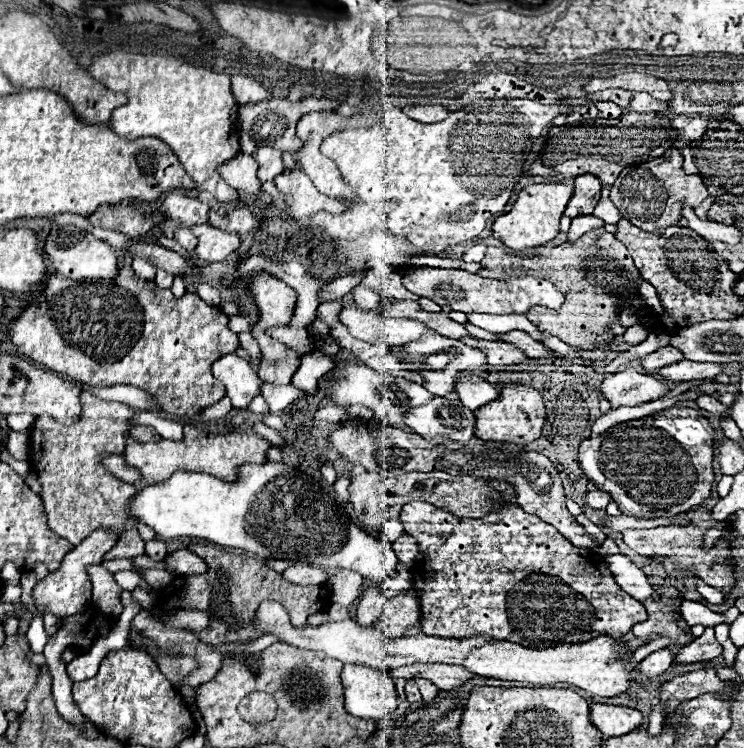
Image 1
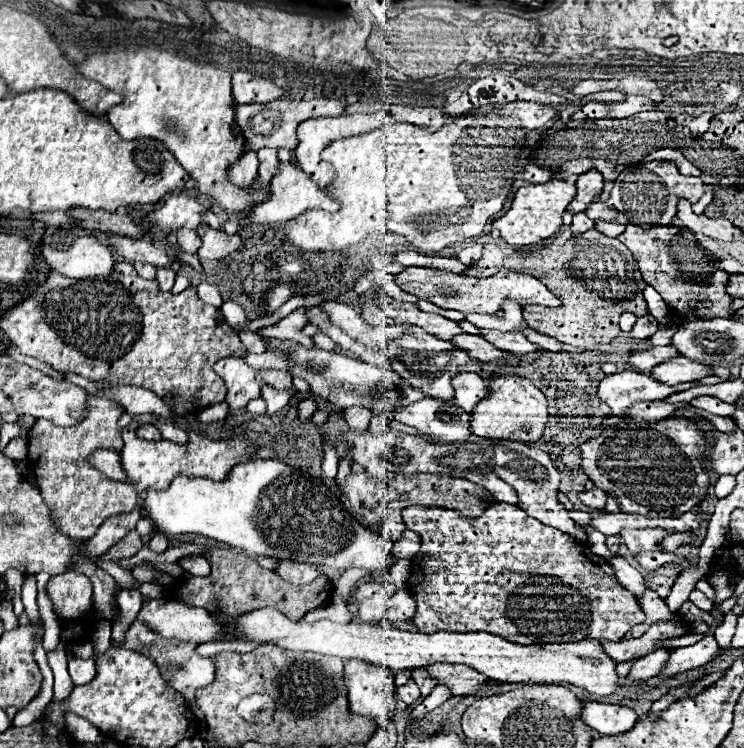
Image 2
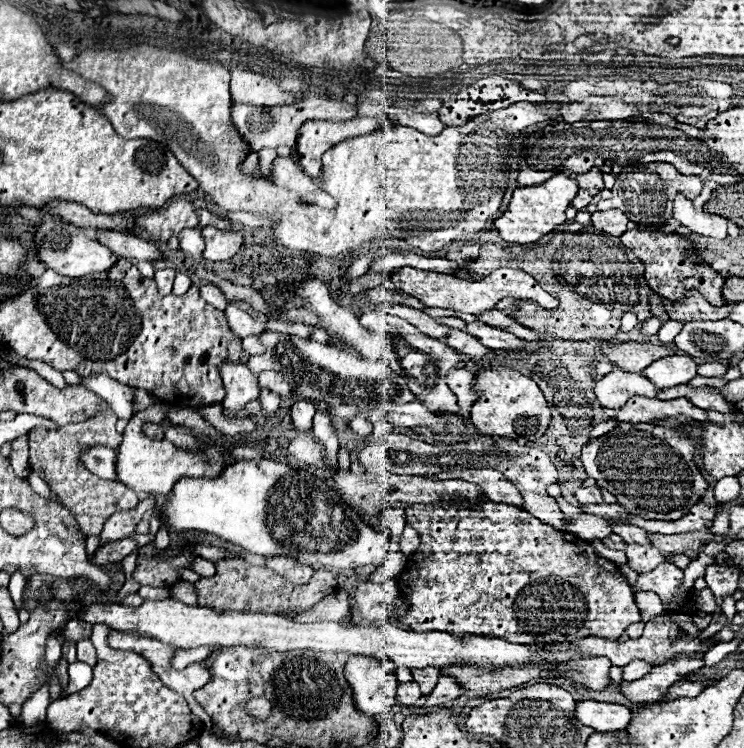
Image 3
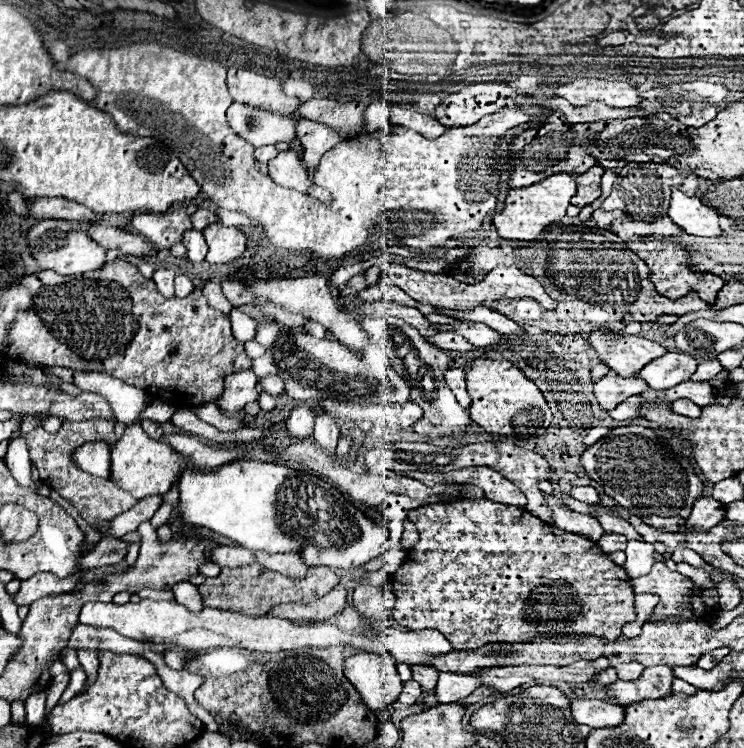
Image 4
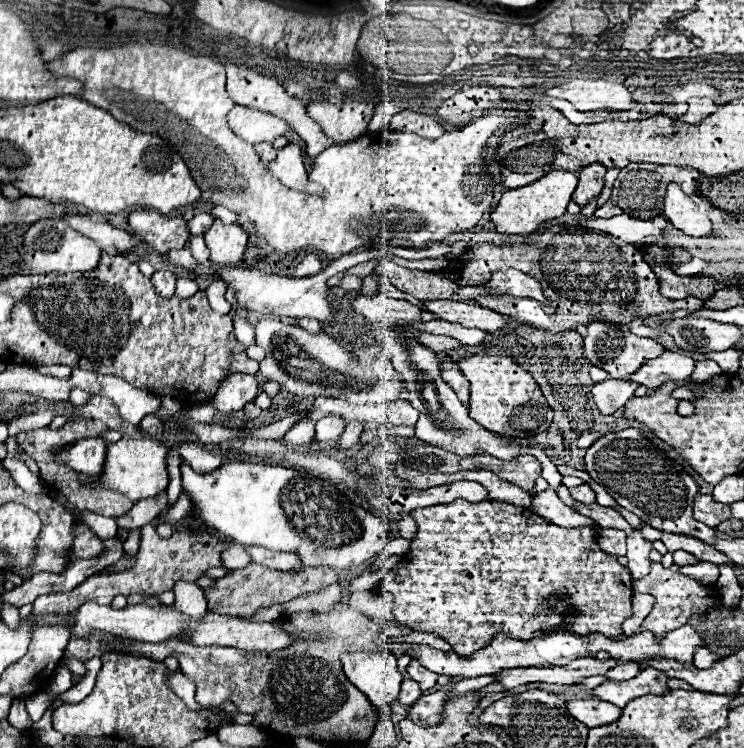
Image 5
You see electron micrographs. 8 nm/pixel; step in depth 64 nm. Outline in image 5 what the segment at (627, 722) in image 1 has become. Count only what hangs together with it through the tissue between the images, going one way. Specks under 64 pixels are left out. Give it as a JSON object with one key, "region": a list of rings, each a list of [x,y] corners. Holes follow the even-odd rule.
{"region":[[[590,698],[590,700],[572,700],[568,702],[568,712],[580,720],[582,724],[586,724],[588,728],[594,726],[604,726],[604,724],[612,724],[620,718],[622,710],[610,702],[602,702],[598,698]]]}

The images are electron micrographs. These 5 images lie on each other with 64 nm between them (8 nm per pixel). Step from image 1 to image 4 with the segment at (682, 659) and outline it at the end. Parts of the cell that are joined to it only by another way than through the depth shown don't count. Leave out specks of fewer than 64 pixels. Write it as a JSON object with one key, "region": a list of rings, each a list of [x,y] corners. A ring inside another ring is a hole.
{"region":[[[644,668],[642,676],[630,682],[616,680],[606,686],[606,694],[620,706],[642,702],[646,698],[664,698],[670,694],[672,668]]]}

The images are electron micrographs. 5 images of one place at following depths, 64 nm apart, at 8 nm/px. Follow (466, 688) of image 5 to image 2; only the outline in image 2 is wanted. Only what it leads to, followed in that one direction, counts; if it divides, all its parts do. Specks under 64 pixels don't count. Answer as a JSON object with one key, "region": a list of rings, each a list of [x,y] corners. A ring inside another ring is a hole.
{"region":[[[436,684],[436,688],[432,690],[432,694],[430,696],[426,696],[424,700],[422,700],[422,704],[418,704],[414,710],[412,710],[412,714],[410,714],[410,718],[424,718],[424,714],[428,714],[428,712],[432,712],[434,708],[438,708],[440,704],[444,704],[446,700],[450,700],[454,694],[450,692],[450,688],[446,686],[446,684]]]}

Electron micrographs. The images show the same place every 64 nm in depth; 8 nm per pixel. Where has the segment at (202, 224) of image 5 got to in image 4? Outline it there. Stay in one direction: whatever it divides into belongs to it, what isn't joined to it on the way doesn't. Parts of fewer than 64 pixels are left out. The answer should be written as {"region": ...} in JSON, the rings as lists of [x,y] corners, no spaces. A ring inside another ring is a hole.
{"region":[[[198,208],[196,214],[192,216],[192,228],[200,230],[200,232],[212,222],[218,222],[218,216],[214,212],[210,212],[210,210],[204,210],[204,208]]]}

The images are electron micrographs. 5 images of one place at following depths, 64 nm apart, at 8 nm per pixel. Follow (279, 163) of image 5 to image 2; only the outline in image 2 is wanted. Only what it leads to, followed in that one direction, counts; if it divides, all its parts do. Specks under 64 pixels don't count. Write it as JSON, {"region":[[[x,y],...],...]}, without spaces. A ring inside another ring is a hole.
{"region":[[[280,162],[280,172],[272,178],[270,188],[274,200],[268,206],[276,206],[276,222],[286,222],[310,208],[338,210],[336,200],[326,200],[326,194],[292,162]]]}

